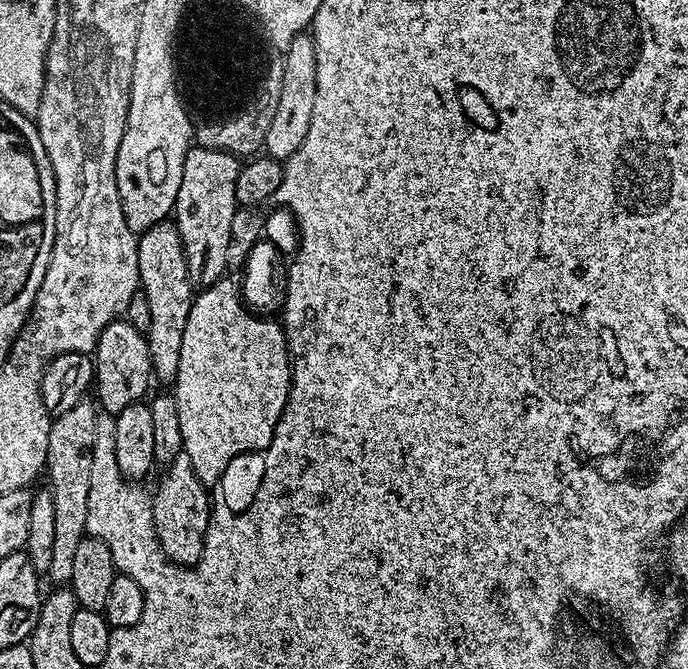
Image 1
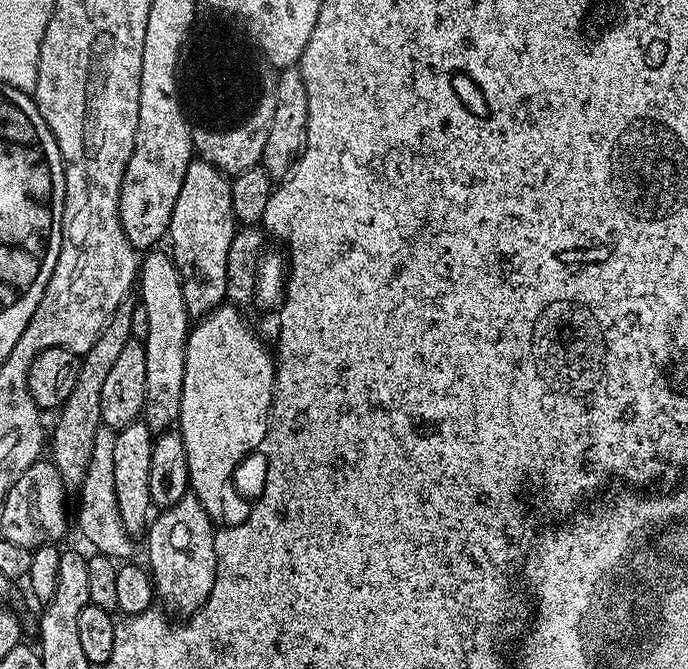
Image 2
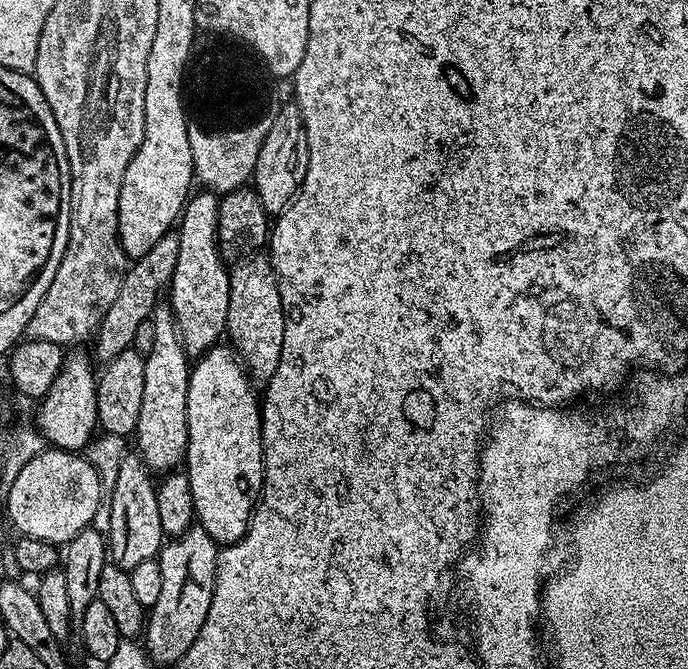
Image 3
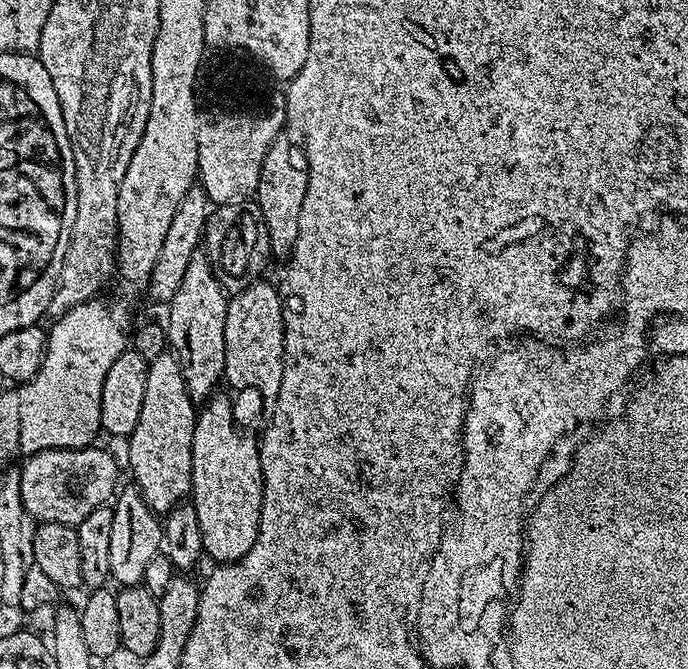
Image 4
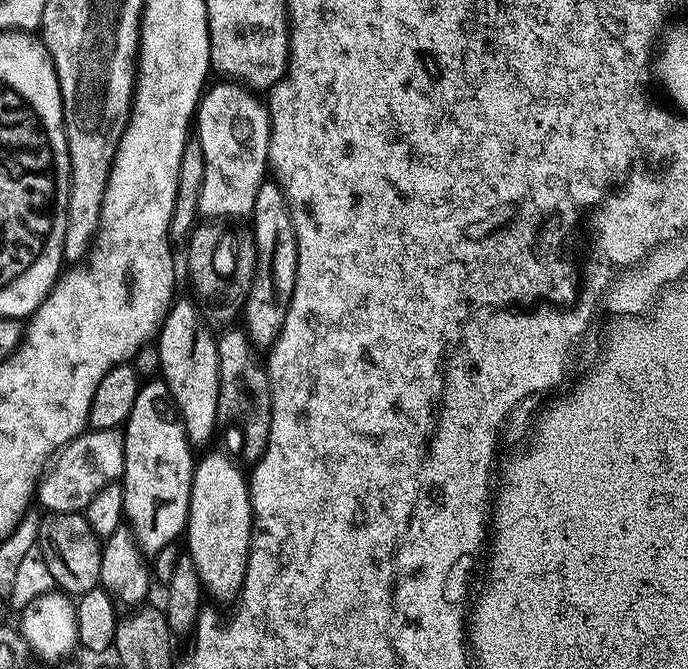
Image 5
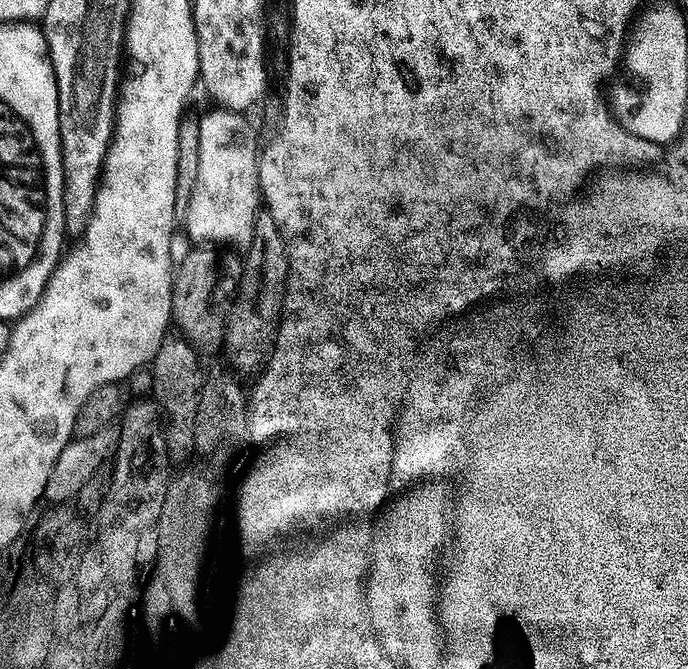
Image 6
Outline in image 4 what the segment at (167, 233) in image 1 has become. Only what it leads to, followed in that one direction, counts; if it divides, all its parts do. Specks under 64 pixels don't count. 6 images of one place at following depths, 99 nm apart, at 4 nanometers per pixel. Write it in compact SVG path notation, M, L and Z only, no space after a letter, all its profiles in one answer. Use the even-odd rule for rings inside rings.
M164 351L154 358L146 374L146 395L142 398L142 411L138 414L138 426L134 426L130 442L130 462L128 468L134 479L134 486L146 502L146 506L157 514L167 514L189 499L192 490L192 447L194 446L194 426L196 425L197 405L186 390L182 378L182 366L171 351Z

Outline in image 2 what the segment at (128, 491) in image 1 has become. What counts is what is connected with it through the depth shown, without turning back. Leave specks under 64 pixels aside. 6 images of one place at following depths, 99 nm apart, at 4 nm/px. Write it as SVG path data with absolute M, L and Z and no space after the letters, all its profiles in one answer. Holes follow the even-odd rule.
M97 428L94 434L94 450L90 453L90 466L86 470L86 478L82 485L84 492L84 509L80 513L75 513L74 524L84 531L84 536L92 540L93 549L98 550L99 555L110 556L117 561L124 562L129 559L132 552L133 537L129 535L129 530L122 522L122 518L117 513L118 494L114 494L114 438L117 429Z

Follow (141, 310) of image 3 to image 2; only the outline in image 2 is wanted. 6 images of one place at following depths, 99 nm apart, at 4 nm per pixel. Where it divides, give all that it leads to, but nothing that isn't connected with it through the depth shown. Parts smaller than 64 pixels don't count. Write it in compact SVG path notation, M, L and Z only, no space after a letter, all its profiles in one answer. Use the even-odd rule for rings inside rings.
M125 302L114 310L110 322L98 334L98 342L90 346L88 352L83 353L80 369L78 370L78 382L74 382L74 390L70 390L70 398L58 410L60 416L56 425L50 428L50 459L52 465L58 470L65 485L69 489L79 489L86 478L86 470L90 466L90 453L94 450L94 434L101 427L100 415L102 414L102 386L106 382L114 362L122 354L126 342L132 338L132 309L131 303Z

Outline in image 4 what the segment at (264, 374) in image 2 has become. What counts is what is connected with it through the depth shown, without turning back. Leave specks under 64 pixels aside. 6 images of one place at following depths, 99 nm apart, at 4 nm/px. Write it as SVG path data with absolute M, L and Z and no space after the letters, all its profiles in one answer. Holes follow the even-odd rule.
M213 394L203 401L196 413L194 446L192 447L192 490L190 503L197 510L201 527L203 555L217 565L234 564L254 546L260 533L260 511L264 501L264 471L260 465L260 449L257 437L243 436L236 429L236 416L232 404L221 394Z

